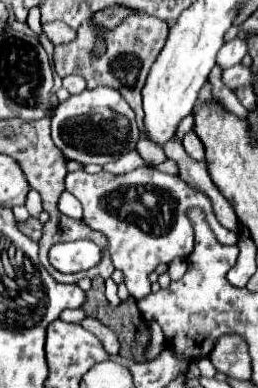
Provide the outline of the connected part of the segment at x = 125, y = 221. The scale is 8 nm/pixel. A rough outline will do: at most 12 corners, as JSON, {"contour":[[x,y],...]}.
{"contour":[[69,172],[83,222],[107,236],[135,300],[157,264],[191,254],[189,208],[237,236],[179,176]]}

